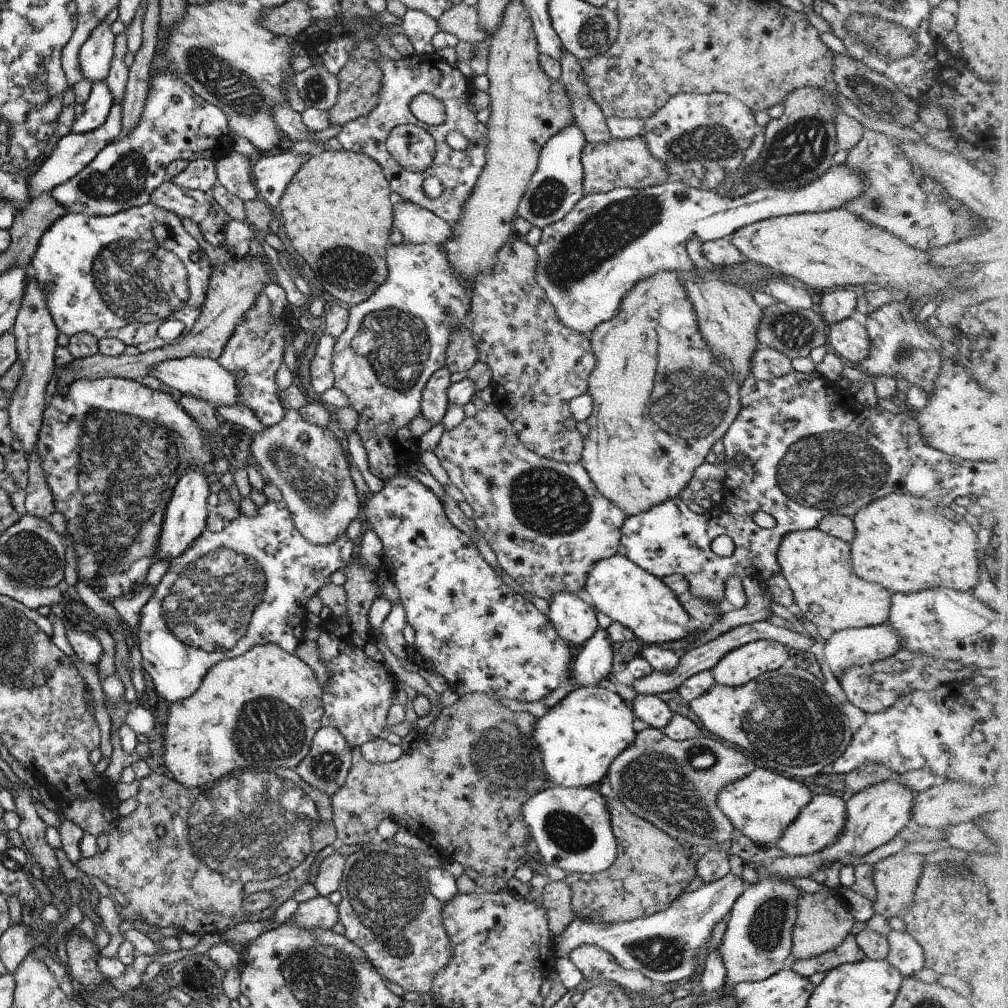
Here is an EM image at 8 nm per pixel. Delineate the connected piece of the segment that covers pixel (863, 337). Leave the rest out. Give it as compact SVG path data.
M851 316L827 329L826 347L847 364L854 366L868 355L868 336L862 320Z

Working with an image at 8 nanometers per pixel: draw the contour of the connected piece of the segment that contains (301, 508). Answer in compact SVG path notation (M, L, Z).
M284 409L279 422L253 433L248 443L248 454L254 464L259 464L259 470L266 474L267 482L282 494L282 501L290 511L291 522L307 542L328 545L345 535L345 528L359 514L359 500L350 477L350 458L344 442L333 428L309 424L299 417L295 409Z

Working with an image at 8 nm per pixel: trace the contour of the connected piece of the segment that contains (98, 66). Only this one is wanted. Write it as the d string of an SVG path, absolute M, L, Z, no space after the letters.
M101 19L92 29L87 40L79 47L78 65L83 79L103 81L109 70L114 51L114 34L105 19Z

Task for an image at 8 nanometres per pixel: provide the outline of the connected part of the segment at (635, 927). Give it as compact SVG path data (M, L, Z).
M727 873L719 880L703 883L696 891L676 898L667 910L629 922L606 925L574 918L556 936L556 941L552 938L554 956L566 958L581 945L593 945L610 954L621 968L639 970L643 976L659 984L674 987L681 978L690 978L698 948L743 892L741 883L737 876Z

